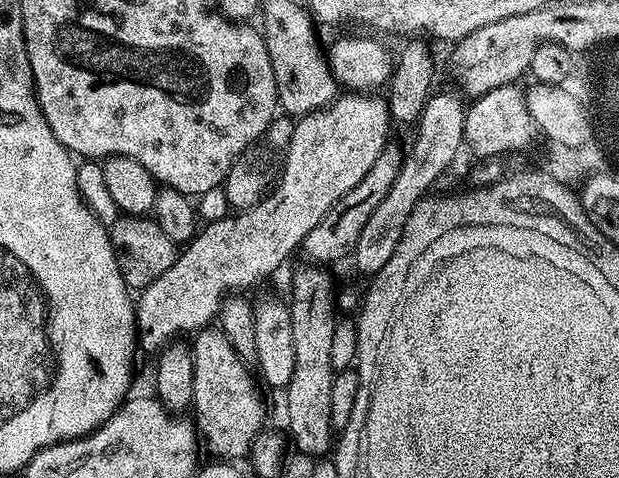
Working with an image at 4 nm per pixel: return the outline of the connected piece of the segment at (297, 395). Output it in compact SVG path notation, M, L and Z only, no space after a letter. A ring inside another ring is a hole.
M306 266L294 276L294 289L290 292L288 307L290 309L290 322L292 324L292 346L296 350L296 366L292 366L292 378L284 389L286 396L286 424L290 427L289 439L306 456L325 457L326 451L332 448L332 432L330 436L330 419L332 413L332 386L336 369L334 369L334 304L336 308L336 292L334 284L325 267Z

